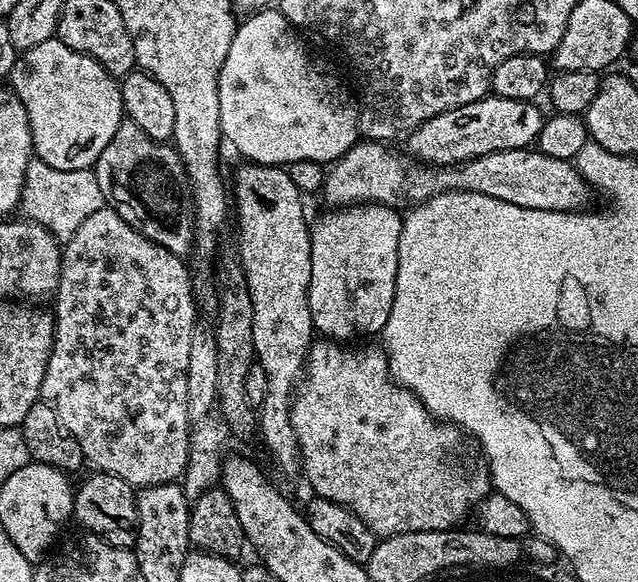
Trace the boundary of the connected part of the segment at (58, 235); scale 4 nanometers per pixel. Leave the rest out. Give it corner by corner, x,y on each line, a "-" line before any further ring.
36,160
30,162
21,193
20,213
28,221
43,227
48,234
58,240
67,240
91,216
91,212
99,212
105,206
105,197
99,188
96,169
64,170
51,168
51,164
43,164

